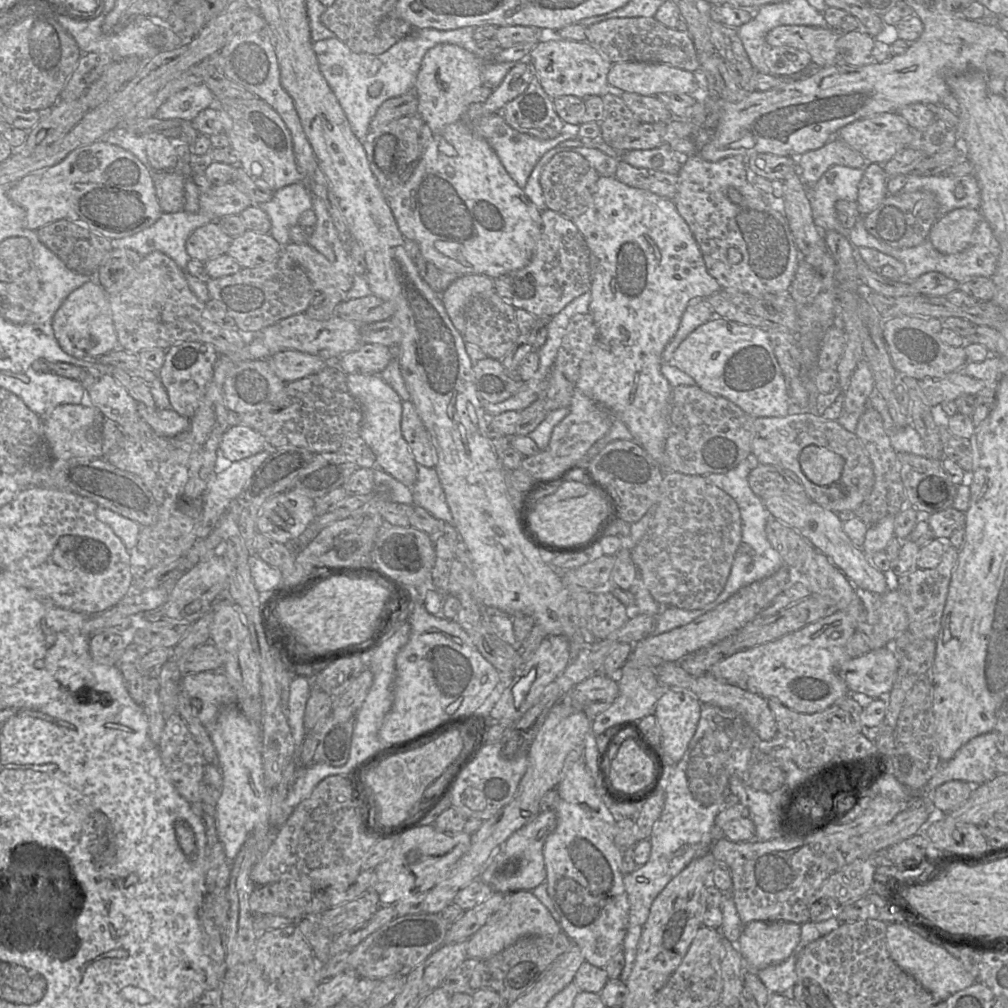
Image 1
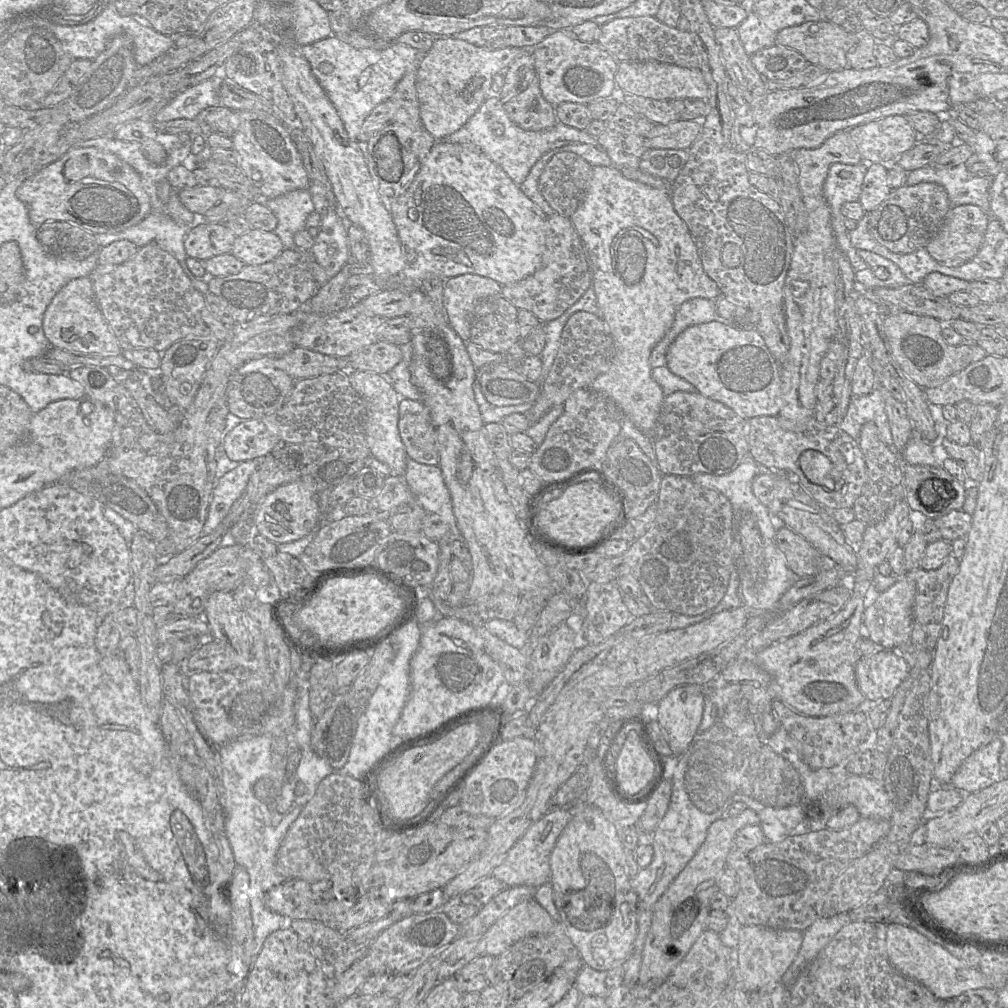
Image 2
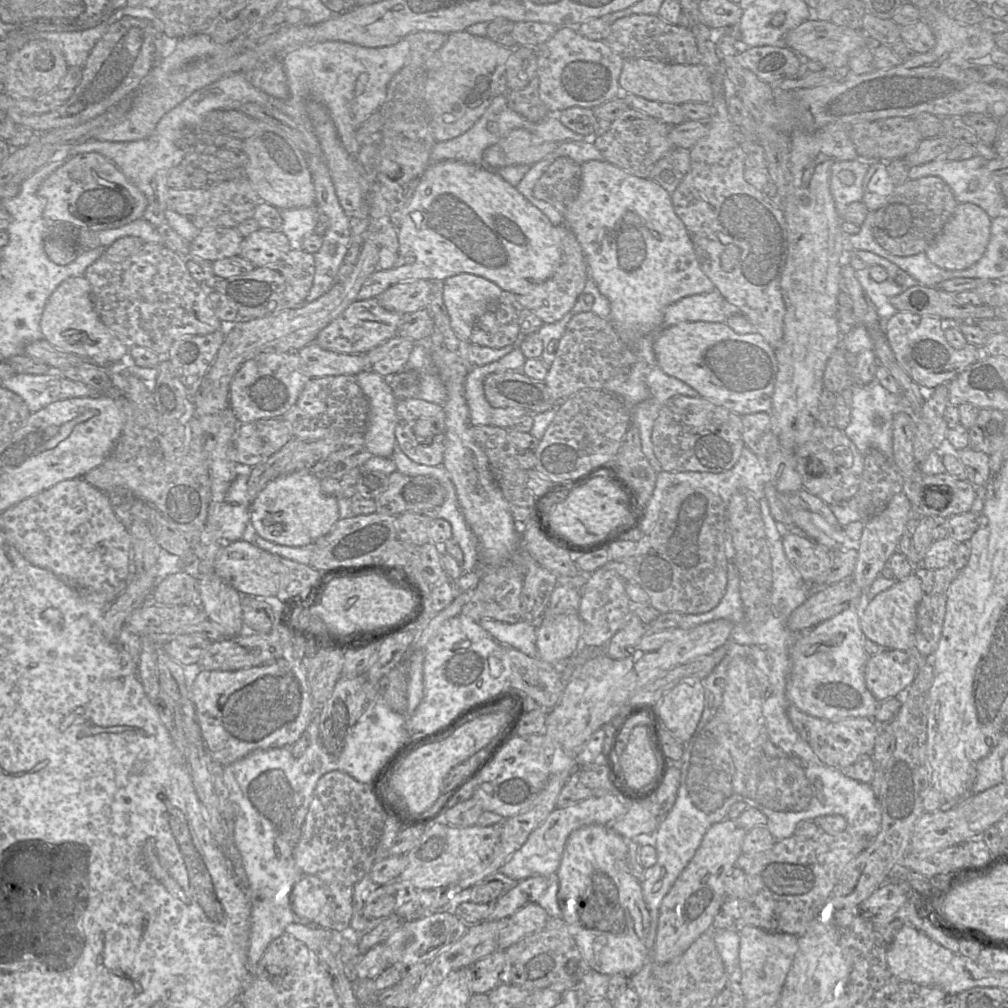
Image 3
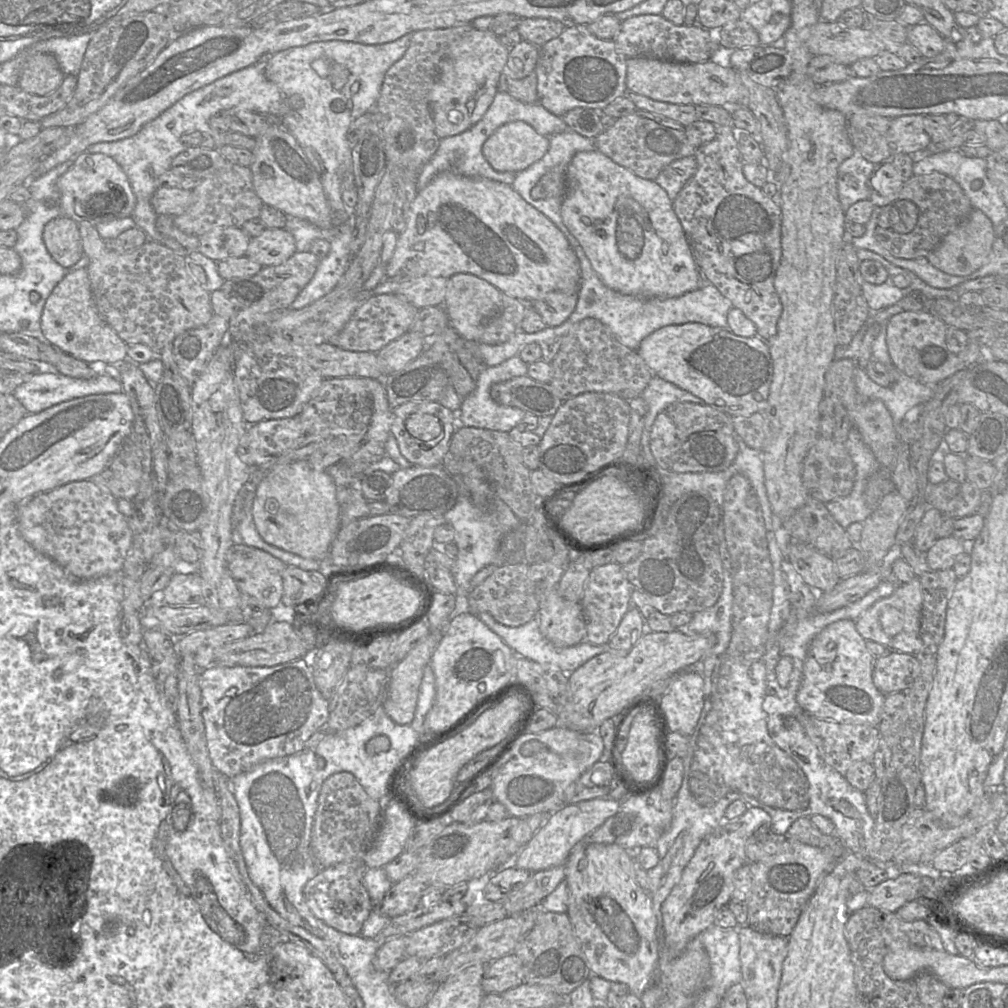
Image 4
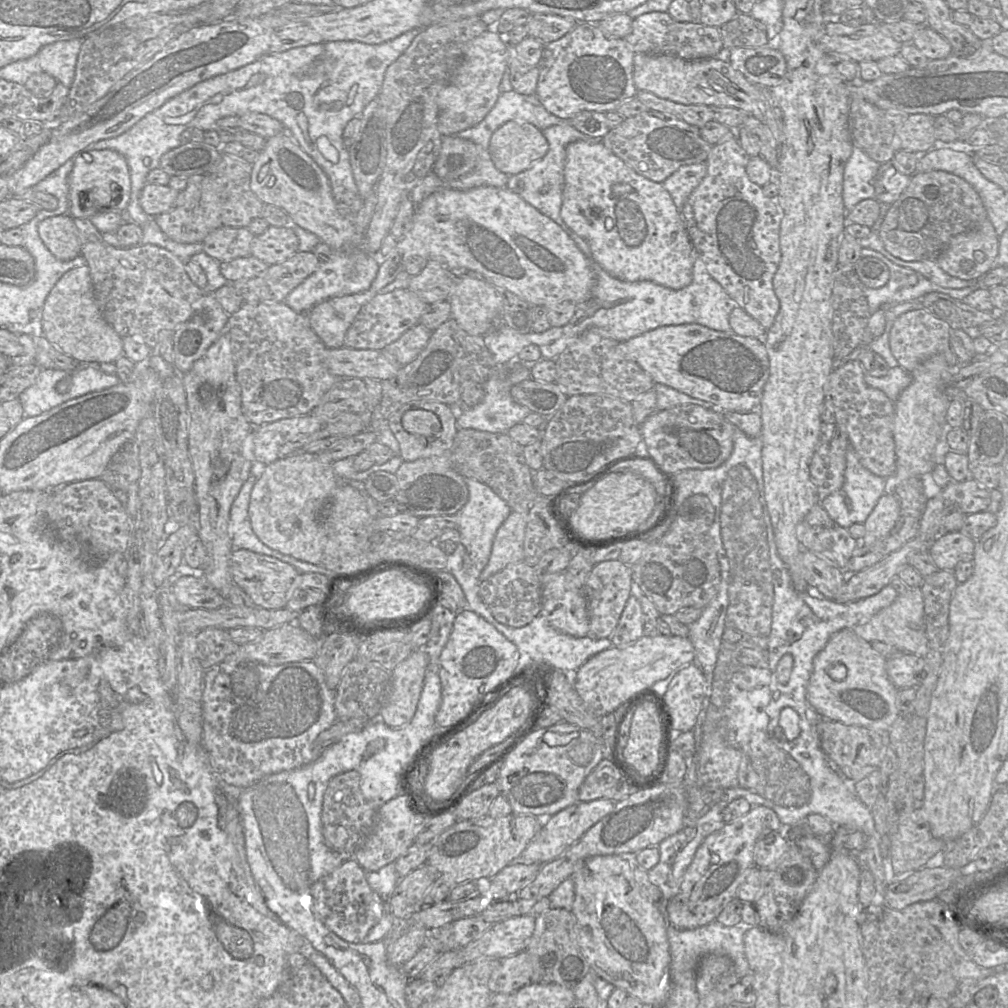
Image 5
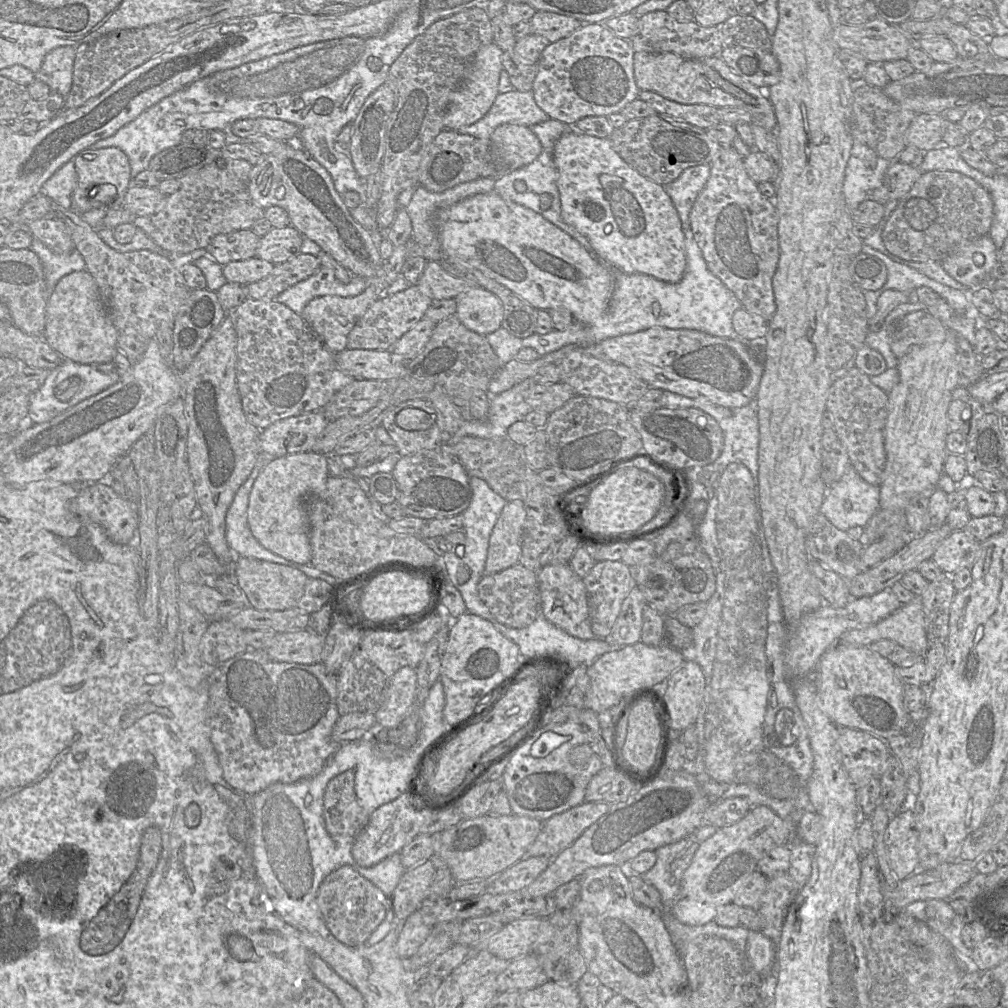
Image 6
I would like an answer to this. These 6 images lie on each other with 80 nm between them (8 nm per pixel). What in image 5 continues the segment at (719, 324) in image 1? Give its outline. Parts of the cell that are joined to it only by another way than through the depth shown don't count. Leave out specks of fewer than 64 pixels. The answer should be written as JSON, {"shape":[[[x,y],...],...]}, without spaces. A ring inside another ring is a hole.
{"shape":[[[699,324],[658,327],[619,343],[619,351],[636,362],[653,379],[693,398],[713,403],[723,412],[748,413],[761,405],[764,386],[769,378],[770,363],[765,344],[757,338],[710,329]]]}

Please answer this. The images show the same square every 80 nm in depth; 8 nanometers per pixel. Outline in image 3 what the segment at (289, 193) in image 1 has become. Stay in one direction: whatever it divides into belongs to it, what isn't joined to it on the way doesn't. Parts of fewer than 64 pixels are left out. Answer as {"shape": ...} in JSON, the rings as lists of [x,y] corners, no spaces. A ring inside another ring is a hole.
{"shape":[[[316,206],[282,209],[281,231],[287,236],[292,250],[302,250],[303,239],[313,233],[318,221]]]}

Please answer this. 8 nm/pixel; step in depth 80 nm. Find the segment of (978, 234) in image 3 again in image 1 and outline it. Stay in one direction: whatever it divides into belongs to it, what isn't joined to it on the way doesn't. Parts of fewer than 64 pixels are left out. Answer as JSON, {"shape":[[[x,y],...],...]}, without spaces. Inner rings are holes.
{"shape":[[[955,209],[936,221],[928,238],[942,254],[959,253],[968,247],[975,228],[983,219],[978,209]]]}

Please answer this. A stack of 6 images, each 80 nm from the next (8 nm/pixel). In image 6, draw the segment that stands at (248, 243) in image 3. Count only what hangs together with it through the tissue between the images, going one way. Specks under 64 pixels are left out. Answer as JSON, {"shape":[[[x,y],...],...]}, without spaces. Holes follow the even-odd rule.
{"shape":[[[293,225],[283,228],[272,228],[259,241],[256,256],[271,262],[283,263],[298,255],[304,236]]]}

